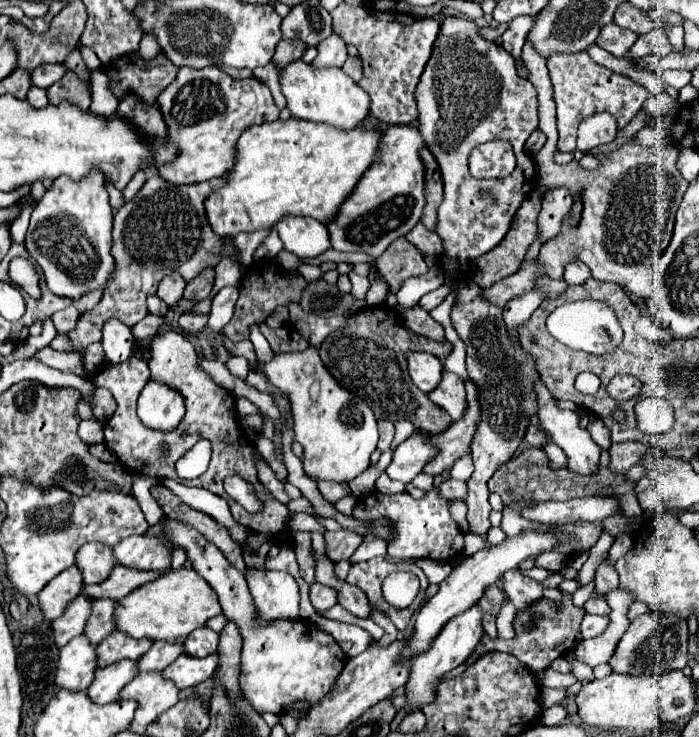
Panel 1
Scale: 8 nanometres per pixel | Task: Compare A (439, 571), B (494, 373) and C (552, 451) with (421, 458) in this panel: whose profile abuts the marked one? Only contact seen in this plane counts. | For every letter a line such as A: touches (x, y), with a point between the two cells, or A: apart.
A: apart
B: apart
C: apart

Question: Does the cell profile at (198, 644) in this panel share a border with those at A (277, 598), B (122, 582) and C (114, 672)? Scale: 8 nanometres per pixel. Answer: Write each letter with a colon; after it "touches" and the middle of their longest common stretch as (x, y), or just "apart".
A: apart
B: apart
C: apart

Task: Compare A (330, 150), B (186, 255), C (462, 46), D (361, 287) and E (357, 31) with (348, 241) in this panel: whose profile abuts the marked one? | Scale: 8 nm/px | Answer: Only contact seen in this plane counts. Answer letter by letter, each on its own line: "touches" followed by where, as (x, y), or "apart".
A: touches (359, 180)
B: apart
C: touches (422, 135)
D: apart
E: touches (401, 124)

